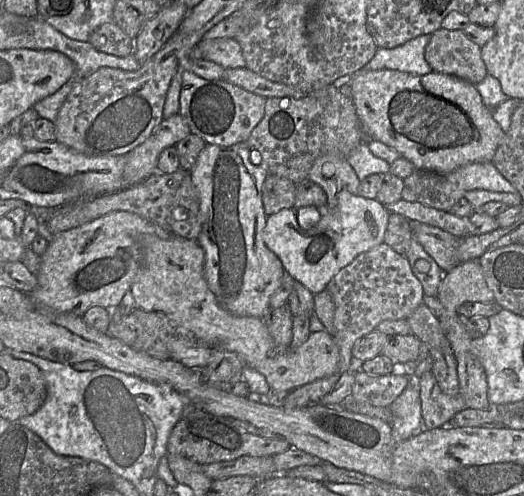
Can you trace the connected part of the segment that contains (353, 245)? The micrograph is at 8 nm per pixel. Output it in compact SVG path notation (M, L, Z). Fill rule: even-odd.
M342 191L337 206L323 215L320 213L319 221L309 230L303 230L298 224L295 208L282 209L267 216L263 240L280 259L284 270L315 295L325 290L333 276L359 254L384 243L389 214L377 199Z

